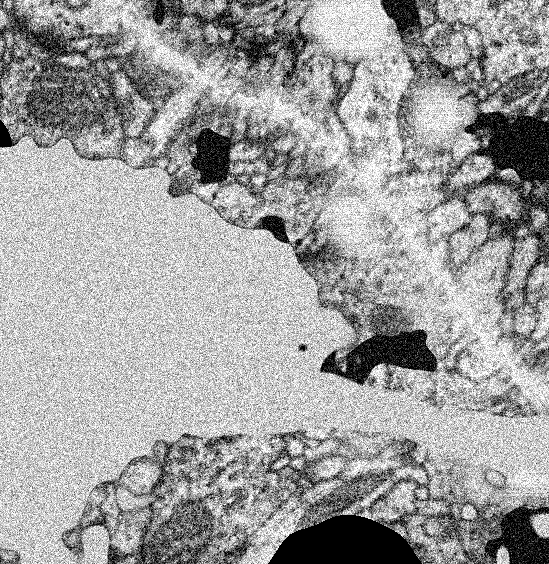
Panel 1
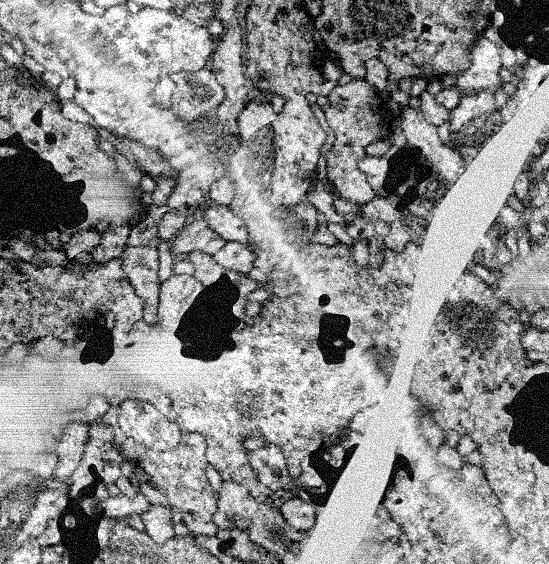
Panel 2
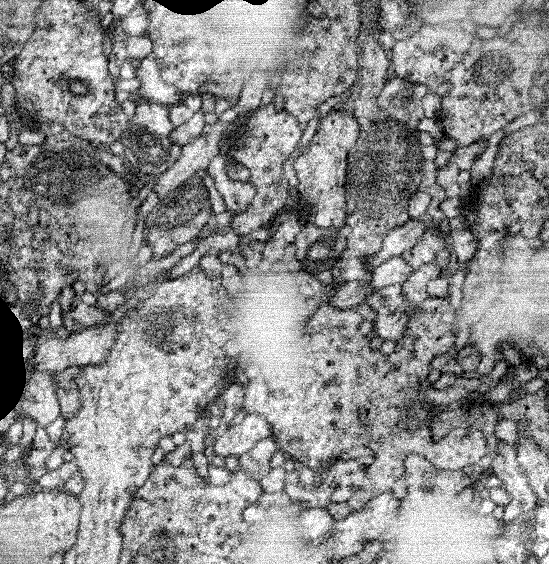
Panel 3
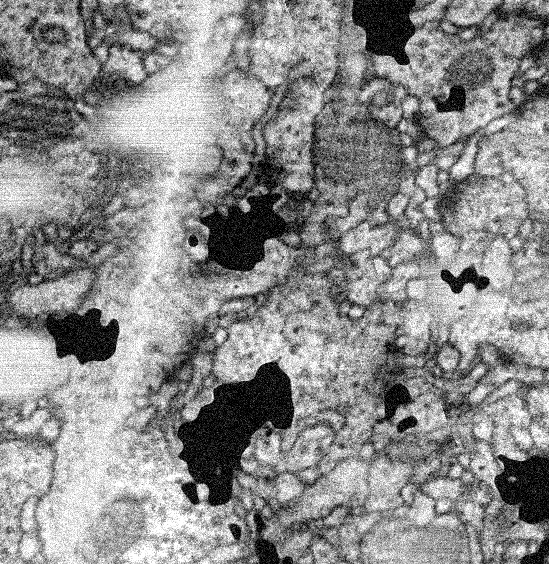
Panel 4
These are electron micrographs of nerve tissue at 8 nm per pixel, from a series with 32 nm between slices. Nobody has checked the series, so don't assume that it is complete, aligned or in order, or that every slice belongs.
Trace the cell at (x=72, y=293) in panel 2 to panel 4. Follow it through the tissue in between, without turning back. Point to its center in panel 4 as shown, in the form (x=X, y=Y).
(x=538, y=323)

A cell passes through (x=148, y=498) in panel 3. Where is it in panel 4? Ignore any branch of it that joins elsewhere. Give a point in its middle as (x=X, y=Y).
(x=146, y=510)

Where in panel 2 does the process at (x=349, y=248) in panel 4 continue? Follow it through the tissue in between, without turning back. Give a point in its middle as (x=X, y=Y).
(x=235, y=258)

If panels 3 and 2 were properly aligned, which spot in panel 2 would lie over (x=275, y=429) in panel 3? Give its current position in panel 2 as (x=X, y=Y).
(x=344, y=423)

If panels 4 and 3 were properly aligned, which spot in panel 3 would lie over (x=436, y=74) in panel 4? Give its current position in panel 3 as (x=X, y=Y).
(x=457, y=74)

